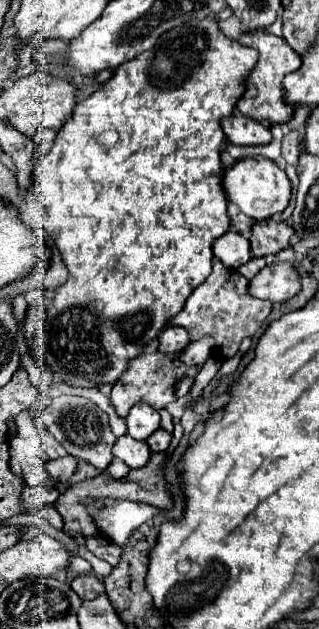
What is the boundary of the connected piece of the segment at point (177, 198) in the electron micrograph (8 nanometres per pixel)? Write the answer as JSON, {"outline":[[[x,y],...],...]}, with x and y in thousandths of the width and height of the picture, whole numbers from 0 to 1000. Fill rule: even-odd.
{"outline":[[[639,27],[633,33],[596,33],[583,40],[545,43],[520,49],[470,81],[439,84],[439,91],[420,91],[420,97],[389,97],[382,103],[370,103],[370,110],[351,116],[351,122],[332,132],[320,132],[313,141],[301,141],[282,154],[251,161],[232,170],[219,192],[207,192],[207,199],[194,199],[194,205],[182,208],[163,237],[107,266],[107,275],[100,275],[107,313],[125,323],[125,329],[144,332],[132,358],[163,374],[219,437],[201,453],[188,453],[176,463],[138,472],[132,482],[150,494],[150,504],[125,526],[113,526],[113,507],[119,507],[113,482],[88,488],[88,498],[75,507],[75,533],[82,533],[82,542],[94,545],[100,564],[144,568],[144,580],[163,590],[182,590],[194,606],[238,615],[320,615],[339,609],[357,612],[370,599],[401,587],[401,574],[420,571],[445,558],[451,548],[464,548],[483,536],[495,536],[495,529],[520,520],[527,507],[577,491],[577,482],[608,463],[608,456],[639,450],[639,444],[658,437],[665,409],[671,409],[665,386],[690,374],[702,374],[721,361],[715,316],[696,297],[702,266],[690,256],[690,243],[696,243],[690,231],[708,221],[708,215],[696,211],[690,192],[727,183],[746,157],[765,148],[784,110],[796,110],[803,97],[809,97],[809,81],[708,59],[683,43],[677,27]],[[332,211],[364,211],[364,224],[326,224]]]}

